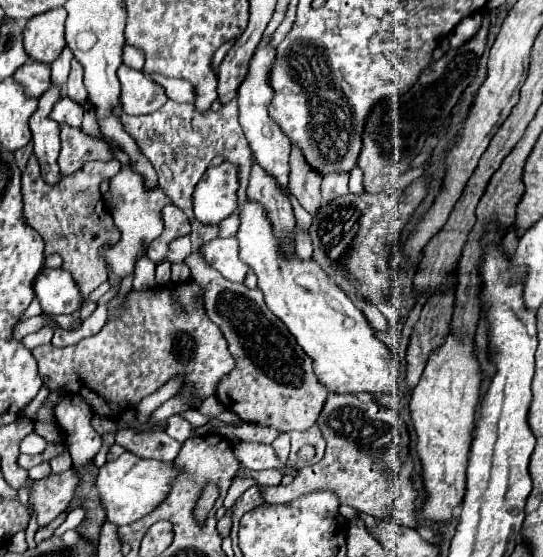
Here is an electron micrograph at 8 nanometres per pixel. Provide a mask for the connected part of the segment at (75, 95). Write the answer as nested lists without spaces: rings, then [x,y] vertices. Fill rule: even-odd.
[[[77,60],[71,62],[71,74],[69,74],[69,80],[65,84],[65,92],[75,102],[85,102],[87,100],[87,90],[83,86],[83,68]]]

